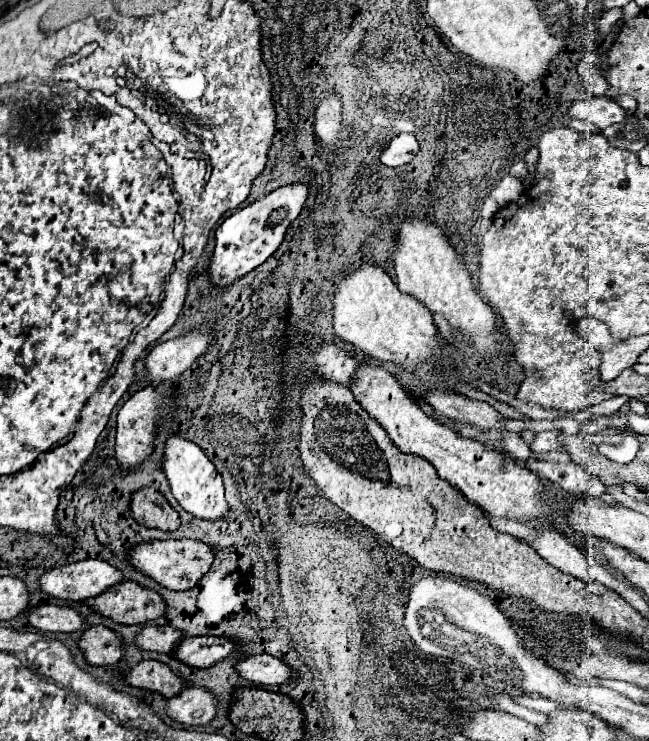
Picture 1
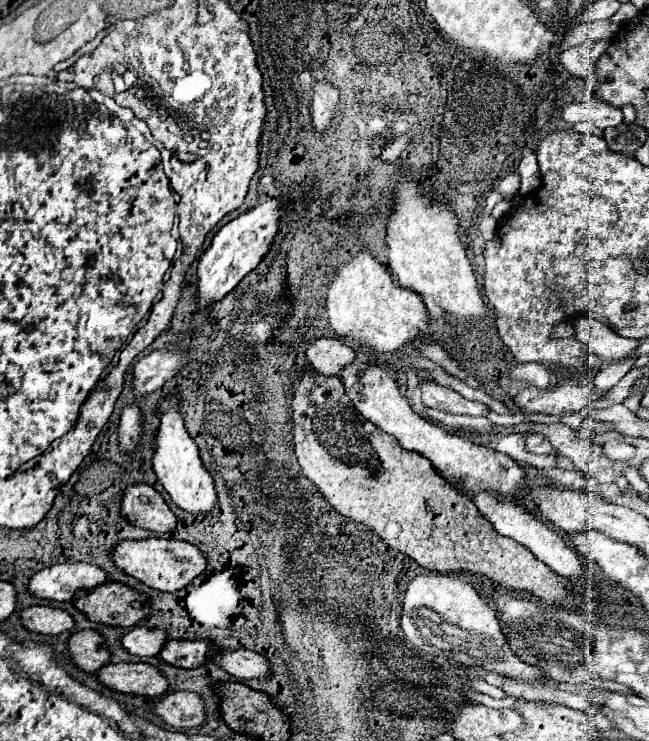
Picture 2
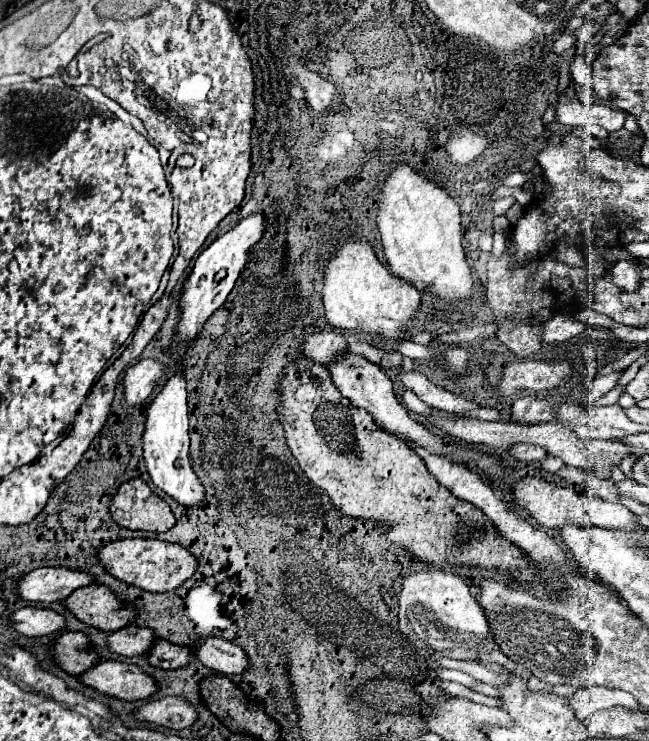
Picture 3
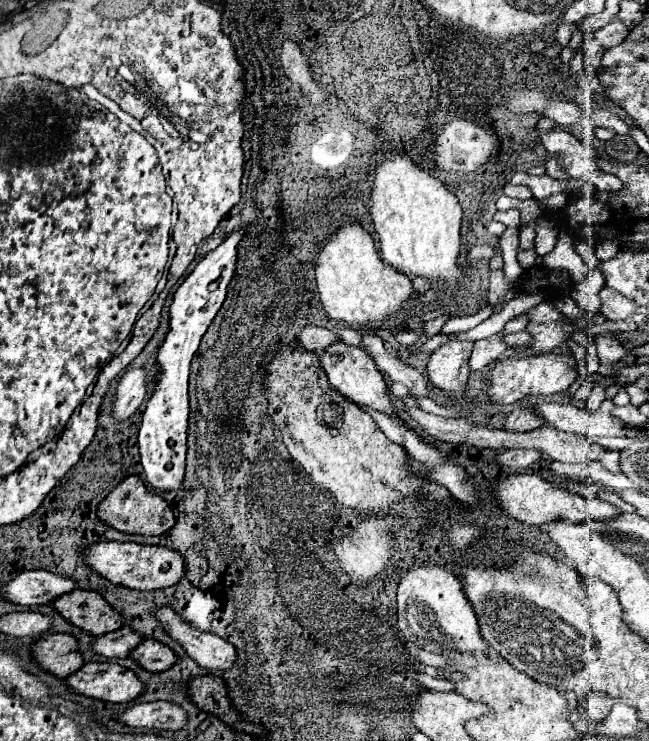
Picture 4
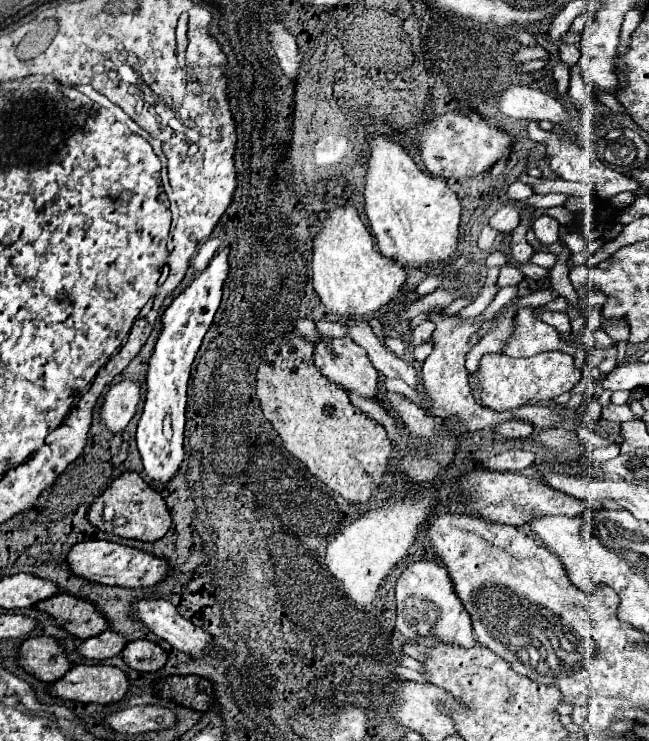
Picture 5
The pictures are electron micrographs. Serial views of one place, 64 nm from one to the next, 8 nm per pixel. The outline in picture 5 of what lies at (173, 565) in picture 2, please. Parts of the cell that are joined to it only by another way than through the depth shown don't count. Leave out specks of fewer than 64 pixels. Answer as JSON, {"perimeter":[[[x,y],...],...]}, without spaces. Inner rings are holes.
{"perimeter":[[[88,540],[74,544],[64,560],[70,572],[78,578],[86,578],[90,582],[106,584],[106,586],[126,586],[126,588],[140,588],[140,586],[154,586],[156,582],[164,580],[170,572],[170,566],[152,554],[146,554],[136,548],[128,548],[108,540]]]}

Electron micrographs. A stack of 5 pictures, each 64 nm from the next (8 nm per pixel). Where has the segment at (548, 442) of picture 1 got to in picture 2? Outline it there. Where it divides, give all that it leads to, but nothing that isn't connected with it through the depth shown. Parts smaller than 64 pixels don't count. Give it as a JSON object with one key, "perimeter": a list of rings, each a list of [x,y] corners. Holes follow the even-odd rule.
{"perimeter":[[[530,436],[526,440],[526,450],[530,454],[552,454],[552,448],[548,440],[544,440],[544,436]]]}

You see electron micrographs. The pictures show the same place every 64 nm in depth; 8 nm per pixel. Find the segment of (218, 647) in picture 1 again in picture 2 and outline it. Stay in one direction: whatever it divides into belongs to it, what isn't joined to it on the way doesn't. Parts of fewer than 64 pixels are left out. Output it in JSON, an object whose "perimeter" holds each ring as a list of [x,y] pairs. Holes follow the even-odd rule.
{"perimeter":[[[168,640],[158,656],[178,668],[198,668],[208,662],[208,648],[212,648],[210,640]]]}

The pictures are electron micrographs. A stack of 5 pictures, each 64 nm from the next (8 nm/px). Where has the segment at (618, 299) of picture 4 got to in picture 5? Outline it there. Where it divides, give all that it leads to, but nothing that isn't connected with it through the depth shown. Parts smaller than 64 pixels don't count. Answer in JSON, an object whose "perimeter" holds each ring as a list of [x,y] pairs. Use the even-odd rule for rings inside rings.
{"perimeter":[[[608,300],[604,310],[602,310],[604,318],[624,318],[624,310],[620,304],[616,304],[616,300]]]}

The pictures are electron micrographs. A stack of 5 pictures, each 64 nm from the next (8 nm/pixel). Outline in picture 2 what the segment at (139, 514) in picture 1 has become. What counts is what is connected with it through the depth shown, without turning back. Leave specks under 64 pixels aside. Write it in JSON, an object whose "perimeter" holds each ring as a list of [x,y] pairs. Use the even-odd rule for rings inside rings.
{"perimeter":[[[130,484],[124,488],[122,516],[138,528],[154,532],[172,532],[176,528],[176,516],[164,502],[164,498],[148,484]]]}

